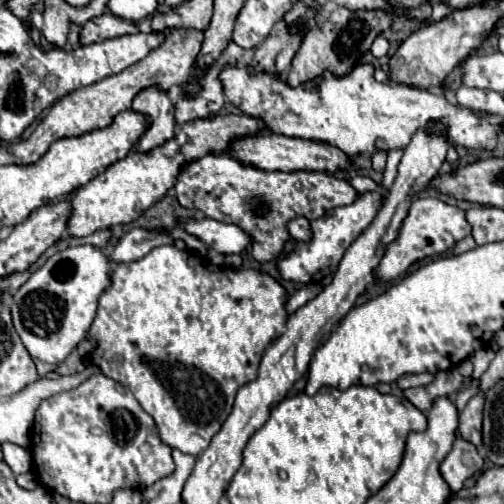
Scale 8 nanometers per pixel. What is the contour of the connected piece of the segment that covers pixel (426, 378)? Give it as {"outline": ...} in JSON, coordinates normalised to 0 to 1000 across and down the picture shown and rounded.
{"outline":[[[825,740],[825,744],[802,744],[790,752],[790,768],[794,772],[810,772],[810,768],[833,768],[833,764],[849,764],[857,760],[857,744],[853,740]]]}

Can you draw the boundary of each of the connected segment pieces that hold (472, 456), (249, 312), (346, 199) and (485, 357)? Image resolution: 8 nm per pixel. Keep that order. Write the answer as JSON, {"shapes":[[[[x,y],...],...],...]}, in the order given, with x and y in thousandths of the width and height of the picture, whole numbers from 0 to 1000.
{"shapes":[[[[909,867],[901,875],[901,887],[877,915],[873,935],[877,935],[881,950],[889,954],[893,970],[901,978],[909,978],[921,966],[925,950],[933,950],[948,935],[956,935],[956,903],[948,899],[944,883],[937,883],[933,875],[921,875],[921,867]]],[[[321,486],[278,518],[222,530],[218,569],[198,585],[194,621],[179,649],[179,669],[194,681],[179,720],[198,728],[210,748],[258,768],[286,815],[306,827],[329,883],[397,903],[456,823],[472,772],[508,752],[532,681],[563,657],[567,597],[567,573],[532,542],[433,530],[409,510],[397,510],[393,522],[373,498]]],[[[409,308],[365,331],[349,363],[349,391],[361,411],[393,415],[409,431],[460,442],[484,454],[500,474],[500,510],[516,522],[552,514],[563,482],[575,478],[571,438],[579,431],[631,435],[651,415],[694,407],[706,379],[683,359],[651,343],[611,339],[524,339],[500,327],[480,327],[456,308]]],[[[948,692],[944,700],[937,700],[937,720],[940,720],[937,752],[952,752],[956,740],[968,732],[976,712],[980,712],[980,696],[976,692]]]]}

